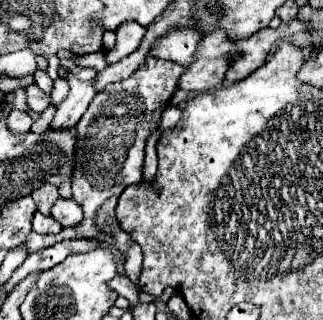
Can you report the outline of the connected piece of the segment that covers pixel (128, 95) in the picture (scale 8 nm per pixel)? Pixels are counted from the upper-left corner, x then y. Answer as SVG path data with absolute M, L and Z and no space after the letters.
M150 57L138 73L128 77L126 81L118 81L112 85L106 85L104 91L94 97L88 111L78 121L78 145L76 145L76 165L72 173L72 199L82 205L84 219L74 229L64 229L58 235L40 235L30 233L22 245L26 245L28 253L38 253L46 247L52 247L54 243L60 243L64 239L74 237L98 237L102 243L108 243L116 249L120 249L126 255L126 275L138 283L138 275L142 269L142 249L132 237L122 231L116 219L116 203L120 193L128 185L138 185L142 181L142 167L144 167L144 143L150 137L150 133L158 127L158 119L162 115L162 109L168 107L170 97L174 95L180 75L186 71L186 67Z

